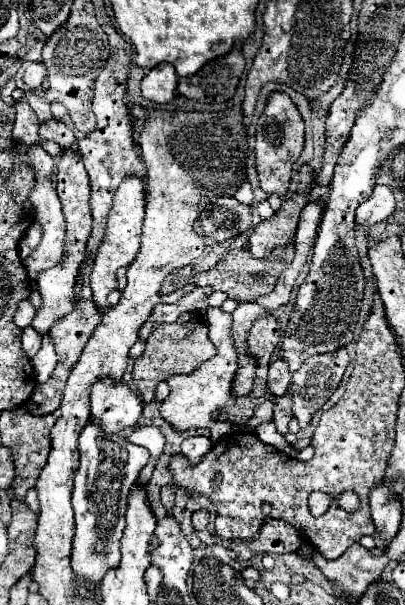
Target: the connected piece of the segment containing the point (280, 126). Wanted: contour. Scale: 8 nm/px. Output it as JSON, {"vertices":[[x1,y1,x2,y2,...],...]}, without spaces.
{"vertices":[[274,92,268,98,268,104,264,108,264,114,258,120,256,126,256,168,258,168,258,180,260,188,270,196,278,194,284,196,290,186,292,176,292,164,298,160,300,152,304,148,304,122,300,118,298,108,294,102,282,94]]}

